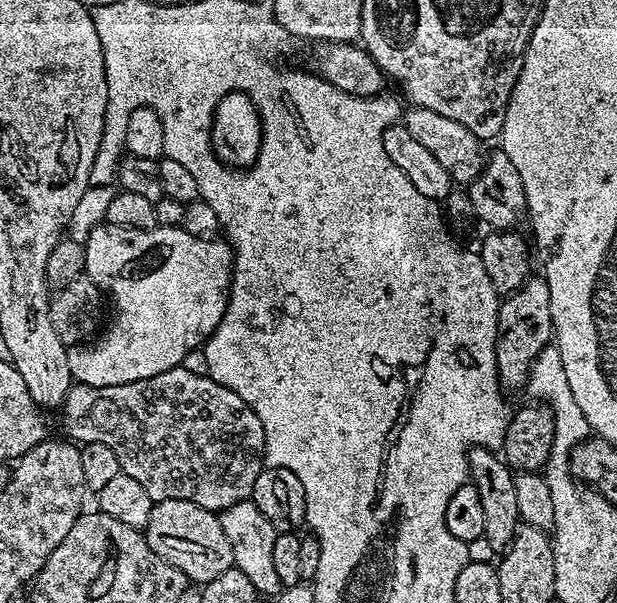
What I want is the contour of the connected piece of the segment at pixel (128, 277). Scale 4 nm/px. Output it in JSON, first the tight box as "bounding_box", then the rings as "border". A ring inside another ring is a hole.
{"bounding_box":[68,222,234,388],"border":[[[107,222],[100,223],[90,234],[84,246],[84,271],[89,278],[109,297],[112,295],[110,304],[116,307],[116,317],[108,328],[108,333],[101,338],[100,344],[85,342],[73,344],[68,350],[68,361],[70,362],[70,374],[76,384],[85,384],[101,388],[102,386],[122,386],[130,382],[138,382],[142,378],[154,378],[154,374],[162,374],[171,368],[181,367],[187,361],[191,352],[197,351],[204,341],[222,322],[222,314],[228,305],[228,285],[232,282],[232,261],[234,253],[231,243],[224,238],[205,238],[190,234],[182,226],[157,226],[154,228],[127,228],[126,226],[114,226]]]}

